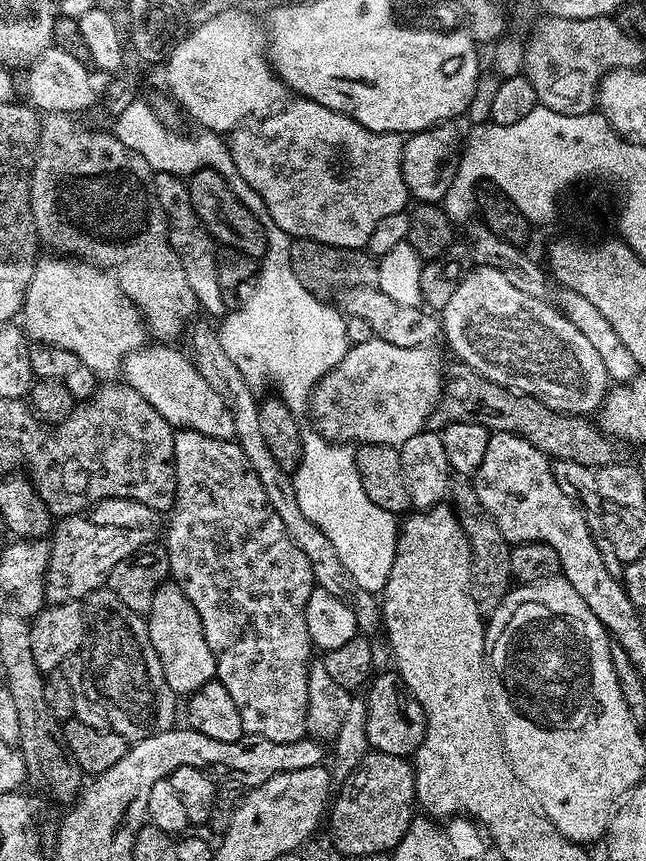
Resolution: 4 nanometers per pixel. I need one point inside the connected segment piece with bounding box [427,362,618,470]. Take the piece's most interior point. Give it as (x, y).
(468, 396)

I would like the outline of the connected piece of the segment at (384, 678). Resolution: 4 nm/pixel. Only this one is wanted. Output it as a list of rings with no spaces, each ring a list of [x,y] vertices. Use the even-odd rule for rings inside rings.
[[[395,670],[375,677],[366,688],[366,738],[369,749],[405,758],[415,757],[426,734],[426,718],[418,698]]]

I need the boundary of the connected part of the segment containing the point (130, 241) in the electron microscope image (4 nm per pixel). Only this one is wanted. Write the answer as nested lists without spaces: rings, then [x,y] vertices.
[[[48,114],[43,117],[40,125],[40,140],[36,147],[35,164],[33,166],[32,181],[30,182],[30,206],[33,210],[33,218],[36,223],[39,243],[46,246],[49,244],[51,251],[56,254],[63,254],[68,258],[83,258],[90,264],[96,265],[97,268],[111,270],[116,279],[120,282],[122,289],[139,310],[140,315],[144,318],[147,331],[152,332],[161,341],[171,341],[171,336],[176,336],[184,328],[184,319],[198,312],[198,303],[194,290],[190,288],[190,281],[186,278],[186,270],[182,270],[182,262],[174,250],[174,246],[168,237],[168,219],[160,205],[160,198],[155,192],[153,184],[152,167],[134,150],[122,146],[122,142],[116,139],[111,131],[108,132],[91,132],[88,128],[79,128],[75,124],[73,117],[68,114]]]

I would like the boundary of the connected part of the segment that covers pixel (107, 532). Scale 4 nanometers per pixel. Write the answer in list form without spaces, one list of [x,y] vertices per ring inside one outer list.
[[[84,514],[65,516],[50,536],[52,549],[44,579],[44,599],[49,605],[83,601],[97,588],[105,587],[110,570],[150,540],[149,529],[126,530],[118,526],[98,526]]]

